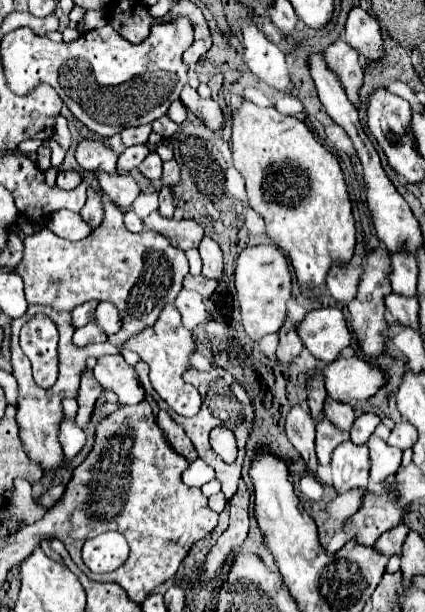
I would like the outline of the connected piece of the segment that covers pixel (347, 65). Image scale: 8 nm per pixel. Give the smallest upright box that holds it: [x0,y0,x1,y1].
[324,40,364,108]

